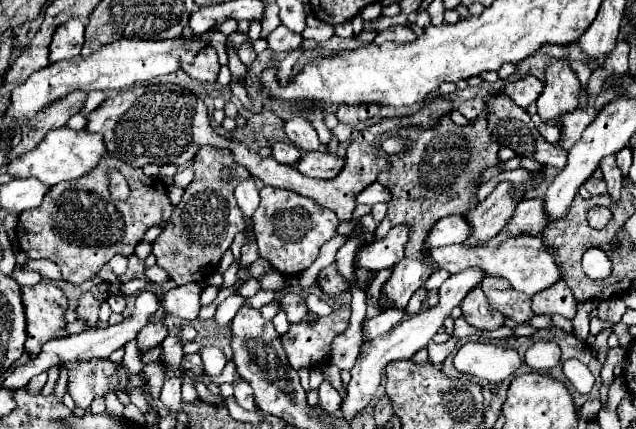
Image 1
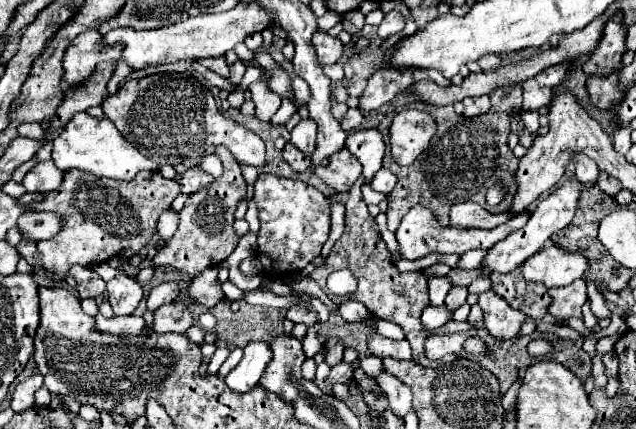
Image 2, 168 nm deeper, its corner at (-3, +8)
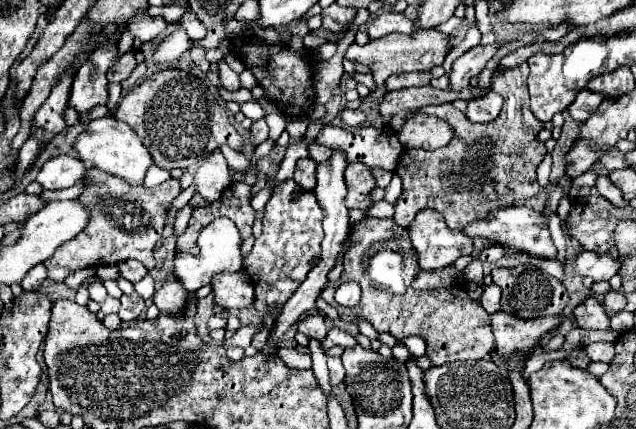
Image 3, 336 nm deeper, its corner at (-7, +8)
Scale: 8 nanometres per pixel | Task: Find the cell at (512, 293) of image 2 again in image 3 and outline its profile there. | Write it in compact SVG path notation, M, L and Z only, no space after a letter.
M521 263L517 267L503 267L503 269L493 269L491 273L493 283L501 287L501 309L507 313L513 313L519 319L535 319L543 315L561 315L565 305L569 303L567 289L561 285L559 279L543 273L541 269Z

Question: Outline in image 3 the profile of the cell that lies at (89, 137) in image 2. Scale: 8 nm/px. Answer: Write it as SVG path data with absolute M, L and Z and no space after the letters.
M103 117L91 121L87 129L77 137L73 149L87 167L103 169L115 177L125 179L131 185L141 185L147 169L153 165L153 157L147 151L147 147L141 143L139 135L131 131L131 127L125 125L123 121L117 121L115 117Z

